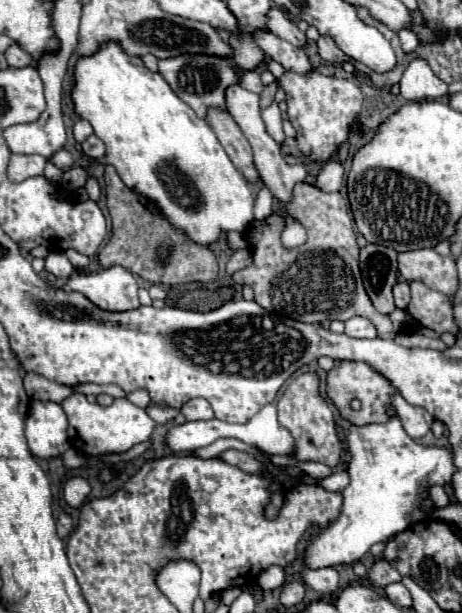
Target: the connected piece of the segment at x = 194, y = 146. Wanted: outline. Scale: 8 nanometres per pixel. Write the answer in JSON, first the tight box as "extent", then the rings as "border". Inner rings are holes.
{"extent":[72,41,254,247],"border":[[[114,41],[104,43],[90,57],[80,57],[78,65],[74,67],[72,99],[76,113],[90,121],[94,133],[106,143],[104,163],[110,163],[118,171],[126,187],[152,199],[160,207],[162,215],[166,215],[174,227],[182,227],[182,231],[186,231],[194,243],[210,247],[224,233],[242,233],[254,221],[252,189],[248,187],[244,175],[232,165],[230,157],[216,139],[216,133],[186,103],[182,103],[182,99],[174,95],[160,73],[148,71],[140,57],[126,55]]]}

